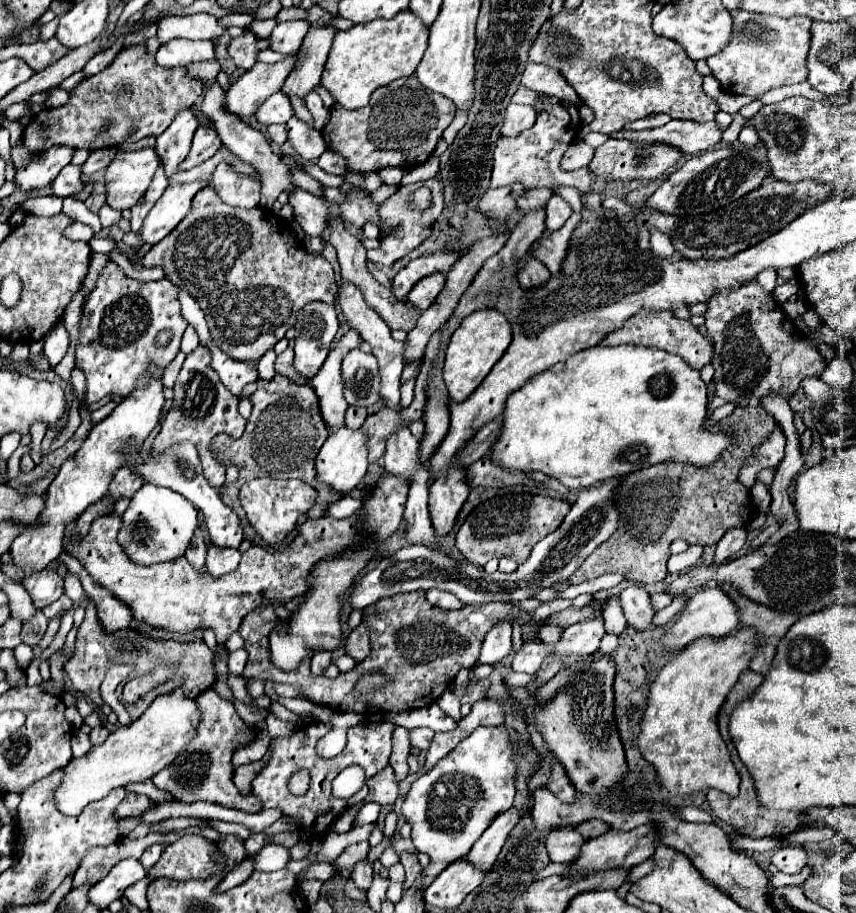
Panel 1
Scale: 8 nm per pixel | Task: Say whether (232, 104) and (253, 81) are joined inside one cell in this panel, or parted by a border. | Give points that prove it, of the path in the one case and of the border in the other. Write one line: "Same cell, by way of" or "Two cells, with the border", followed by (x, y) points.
Same cell, by way of (242, 93)

